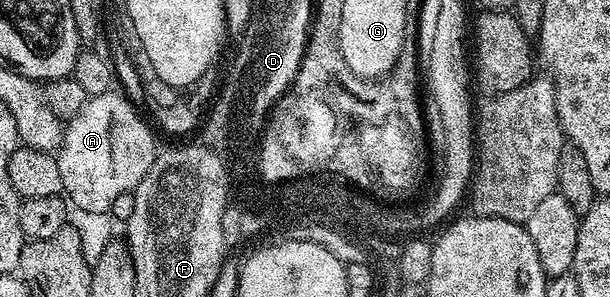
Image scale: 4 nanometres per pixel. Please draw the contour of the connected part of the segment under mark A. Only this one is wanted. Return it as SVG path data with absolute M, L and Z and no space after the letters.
M116 90L98 94L84 103L73 120L67 121L64 140L55 153L58 171L62 174L63 195L70 201L73 209L108 212L118 194L135 193L157 155L156 140L152 137L147 122L136 113L135 106L126 97L119 96Z

